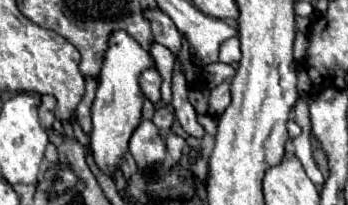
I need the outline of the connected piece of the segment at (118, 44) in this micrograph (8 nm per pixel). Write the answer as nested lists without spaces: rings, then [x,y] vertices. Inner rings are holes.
[[[119,30],[109,40],[109,50],[105,52],[101,80],[97,86],[97,96],[91,108],[93,114],[93,132],[91,132],[91,150],[95,156],[95,164],[105,170],[109,176],[113,168],[121,164],[123,154],[127,152],[129,138],[133,130],[141,122],[141,108],[145,96],[139,88],[139,74],[153,66],[153,58],[145,52],[127,32]]]

